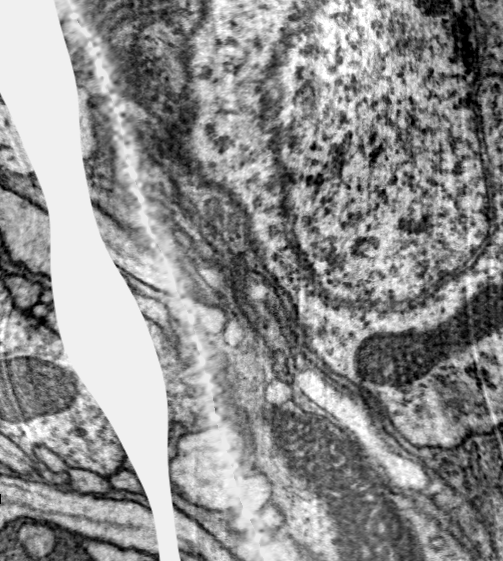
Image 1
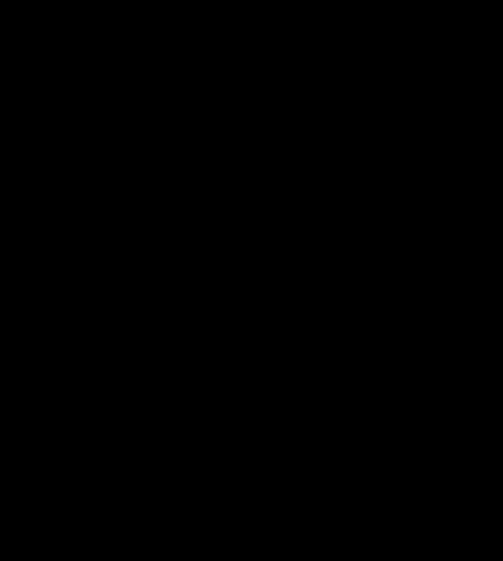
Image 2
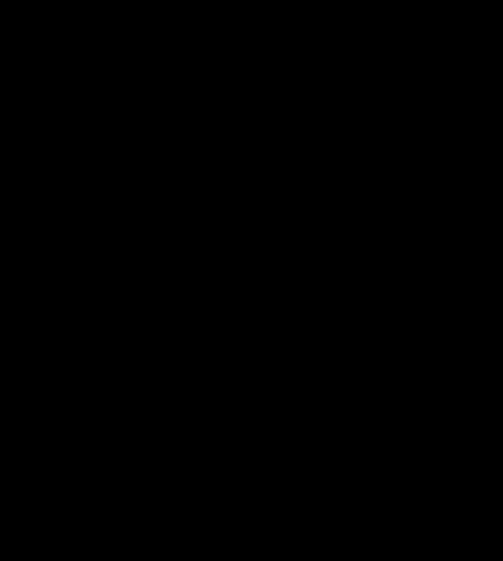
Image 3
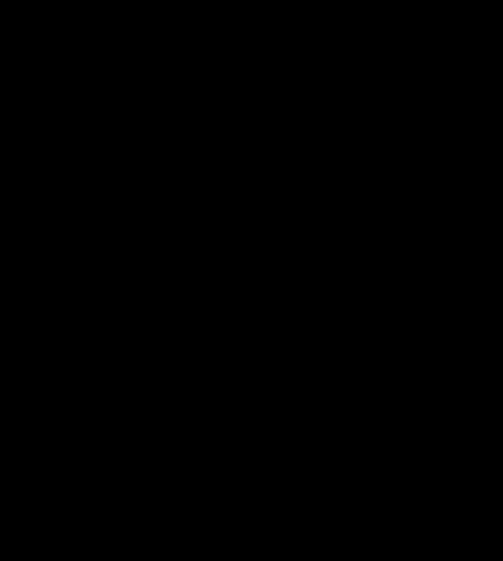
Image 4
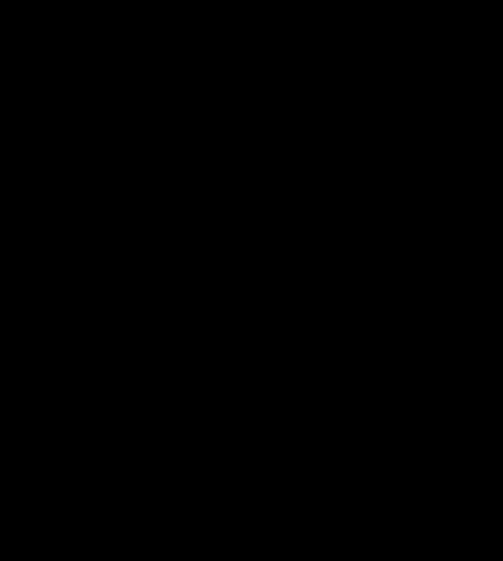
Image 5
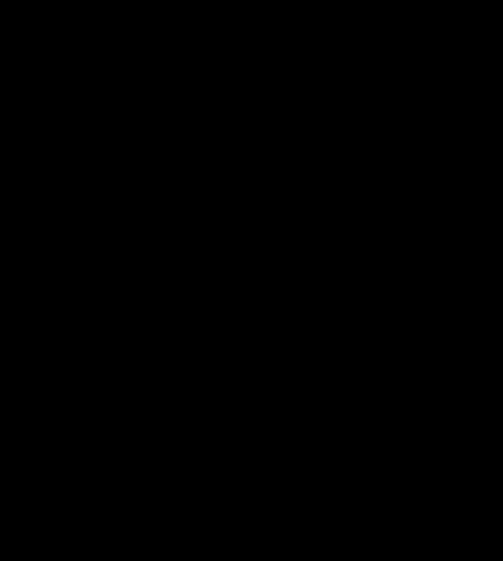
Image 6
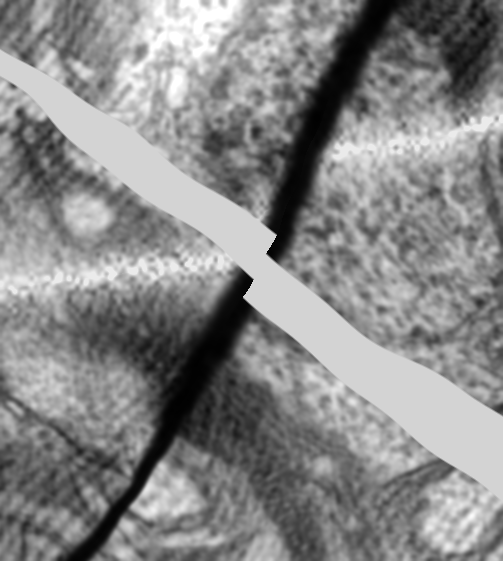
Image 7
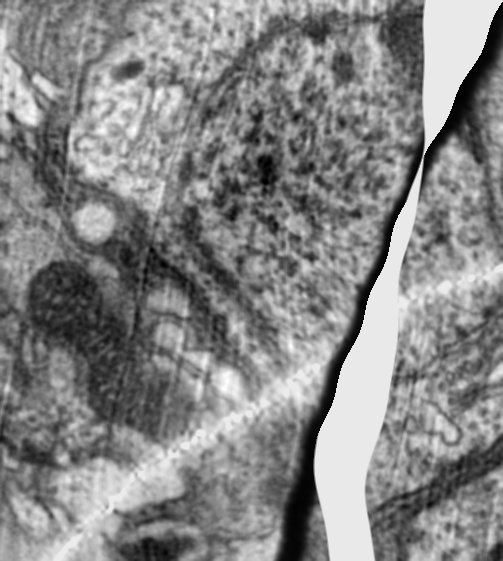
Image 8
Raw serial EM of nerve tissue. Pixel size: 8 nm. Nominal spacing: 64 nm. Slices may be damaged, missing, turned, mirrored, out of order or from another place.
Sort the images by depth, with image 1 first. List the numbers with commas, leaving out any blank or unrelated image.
1, 7, 8

